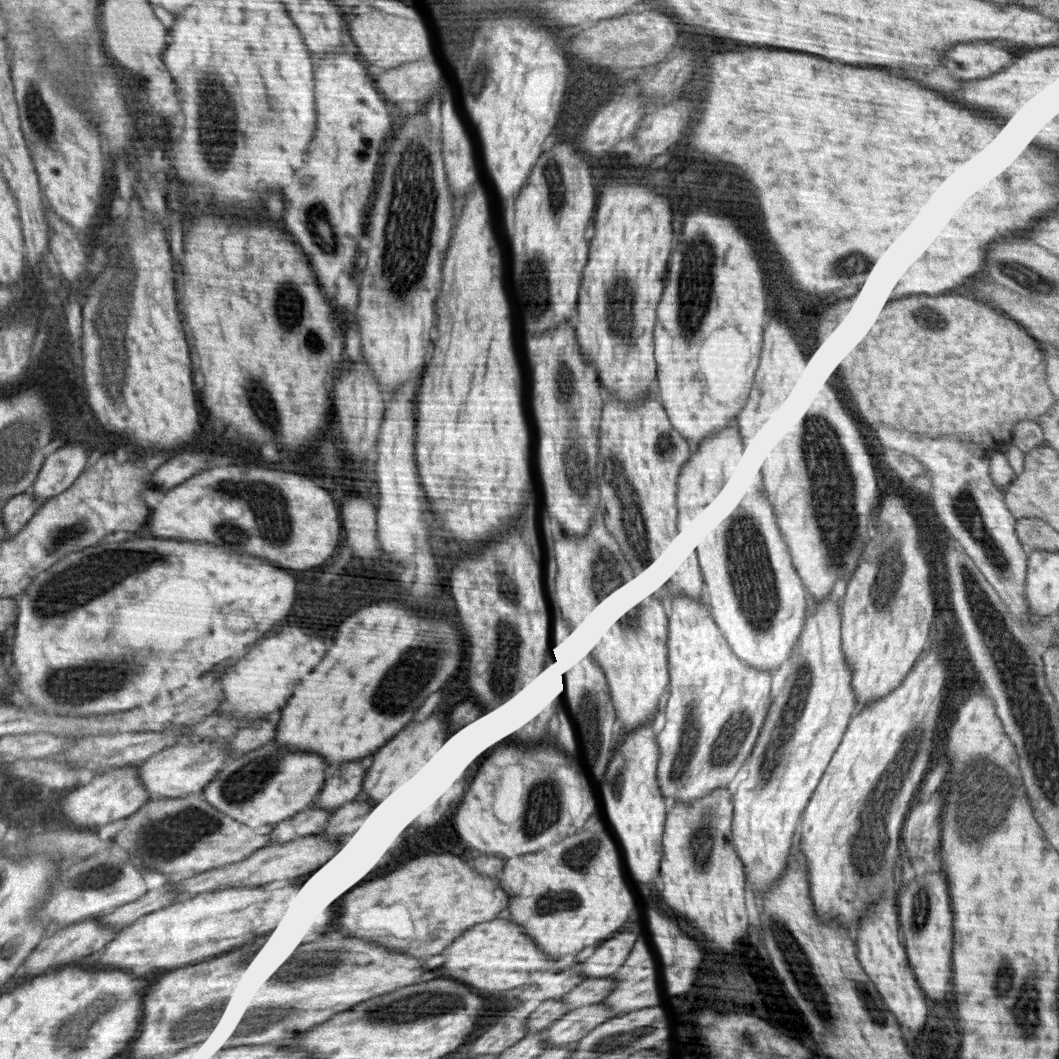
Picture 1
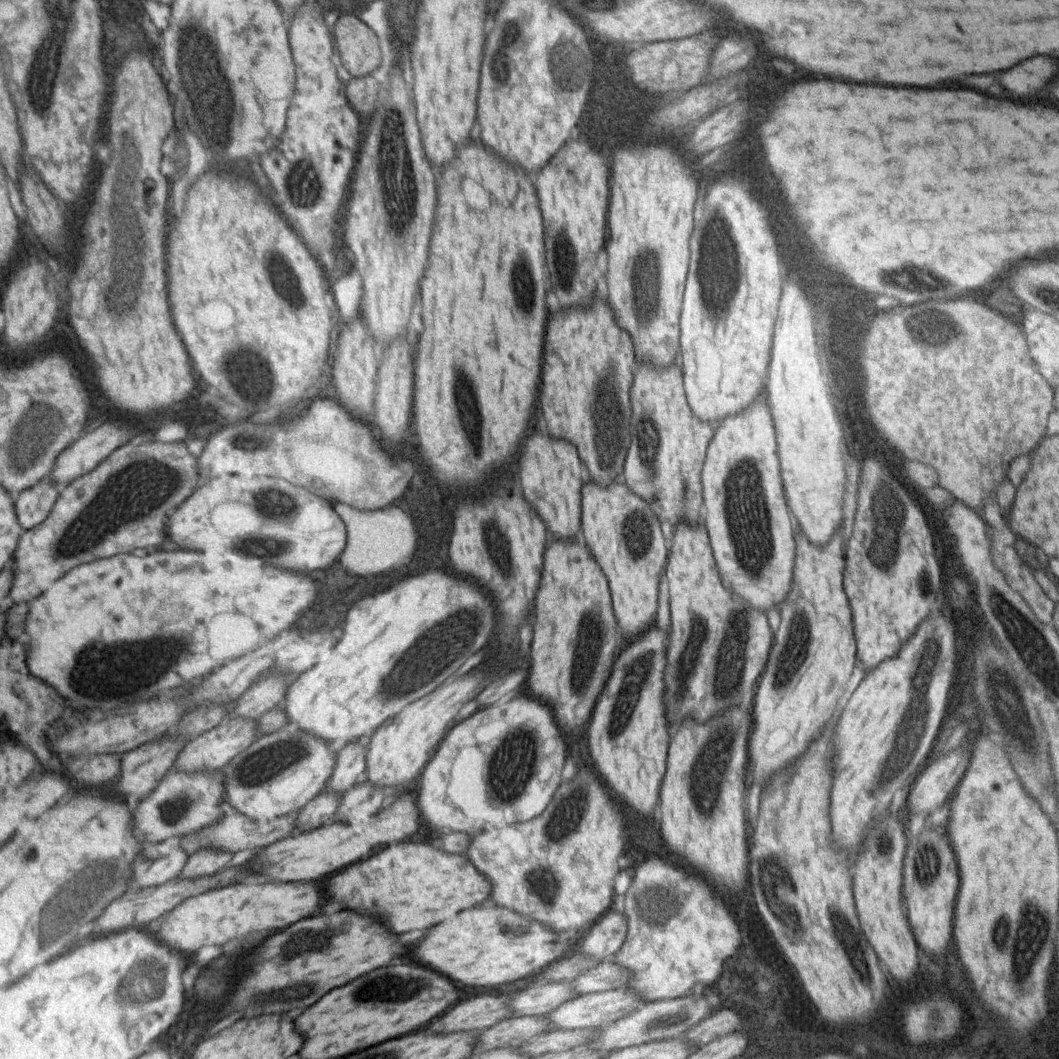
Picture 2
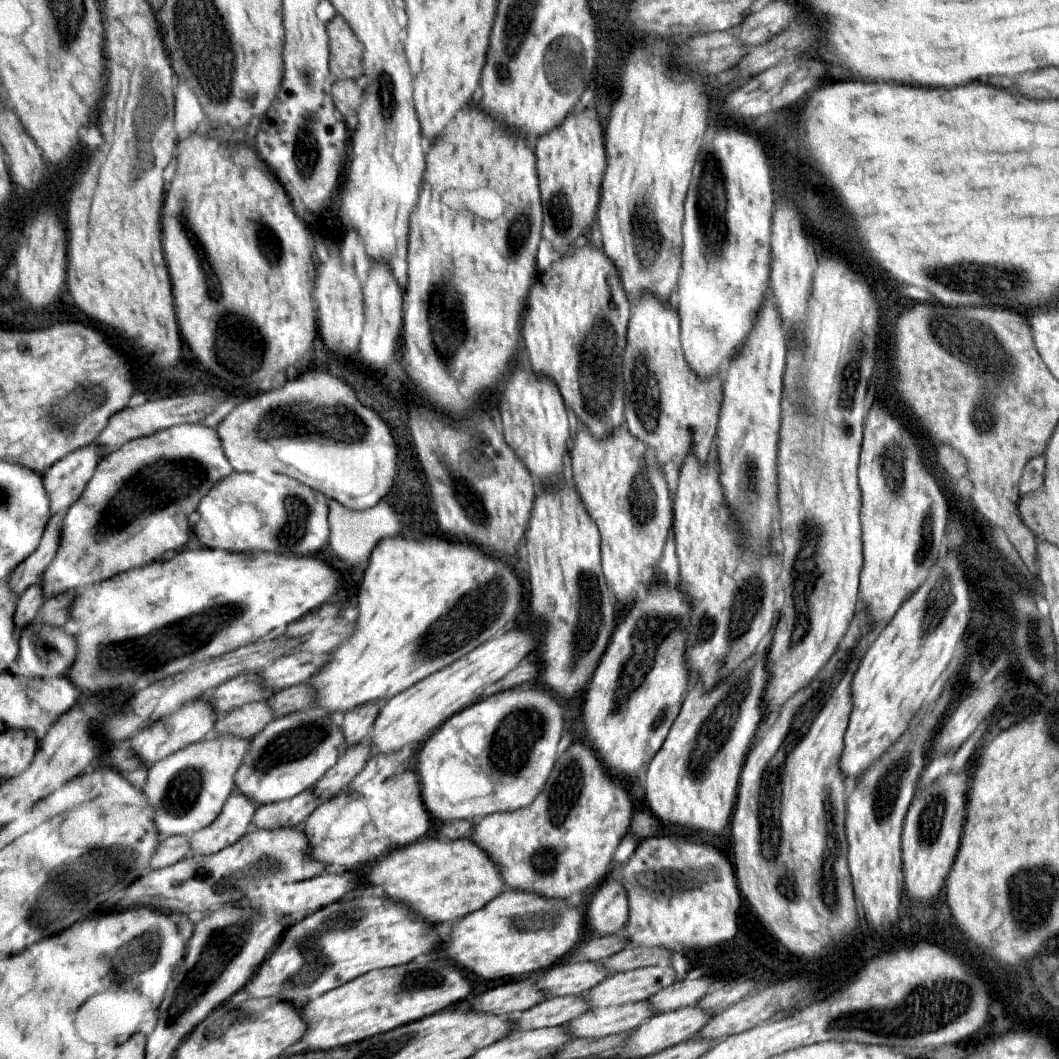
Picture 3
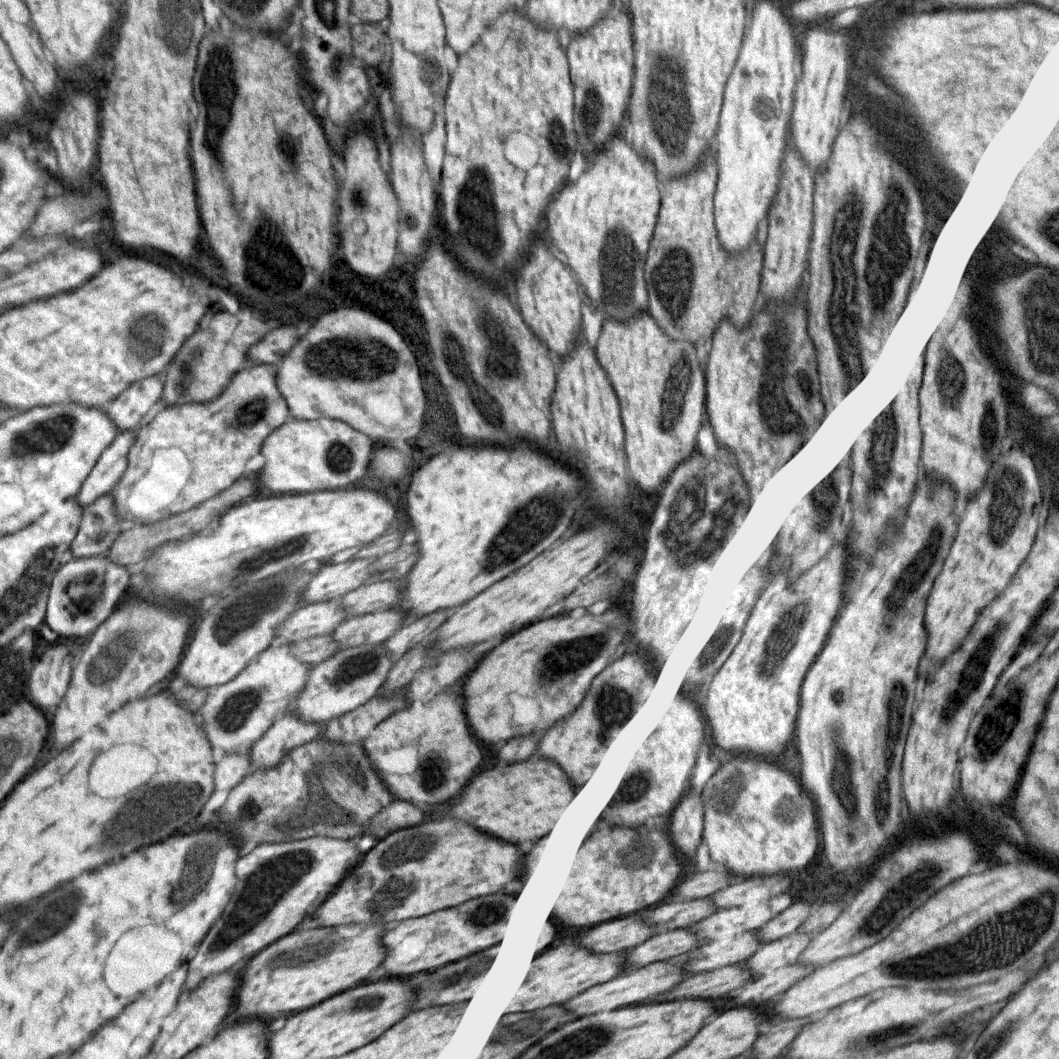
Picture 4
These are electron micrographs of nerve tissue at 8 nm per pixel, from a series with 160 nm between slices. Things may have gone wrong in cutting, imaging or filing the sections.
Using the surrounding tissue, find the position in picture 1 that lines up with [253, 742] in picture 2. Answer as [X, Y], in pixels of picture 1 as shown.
[252, 738]

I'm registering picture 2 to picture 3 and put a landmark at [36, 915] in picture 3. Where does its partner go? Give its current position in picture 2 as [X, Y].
[46, 915]

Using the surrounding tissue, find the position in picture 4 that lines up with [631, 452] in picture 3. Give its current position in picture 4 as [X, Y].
[660, 383]

